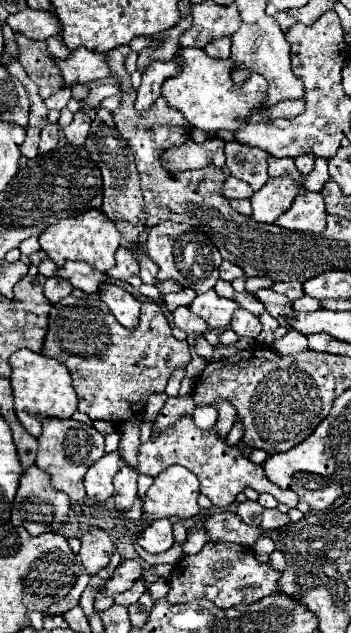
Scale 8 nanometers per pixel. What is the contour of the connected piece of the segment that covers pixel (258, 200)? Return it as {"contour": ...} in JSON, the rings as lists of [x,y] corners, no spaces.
{"contour":[[[290,175],[269,178],[267,184],[251,196],[251,218],[255,222],[273,224],[283,212],[289,210],[289,204],[295,200],[299,190],[301,186]]]}

